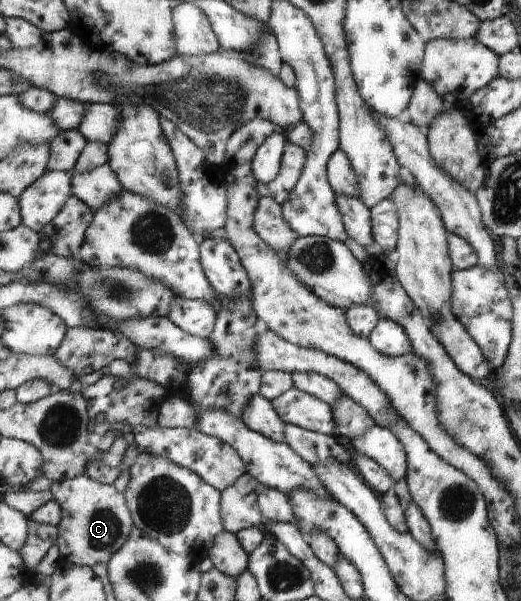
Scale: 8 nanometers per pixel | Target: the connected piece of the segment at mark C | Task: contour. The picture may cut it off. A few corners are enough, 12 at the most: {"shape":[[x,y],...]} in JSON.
{"shape":[[52,483],[63,564],[107,565],[134,527],[124,494]]}

